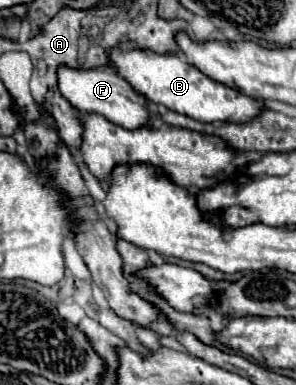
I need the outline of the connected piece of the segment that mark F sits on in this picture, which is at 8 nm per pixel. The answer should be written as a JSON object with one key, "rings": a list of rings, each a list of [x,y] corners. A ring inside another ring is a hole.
{"rings":[[[59,65],[57,87],[59,87],[59,93],[79,113],[95,111],[95,113],[103,115],[107,121],[121,125],[121,127],[127,127],[127,129],[139,129],[143,125],[149,125],[147,101],[141,95],[137,95],[131,89],[131,85],[125,79],[121,79],[111,65],[97,67],[97,69],[73,69],[67,65]]]}

